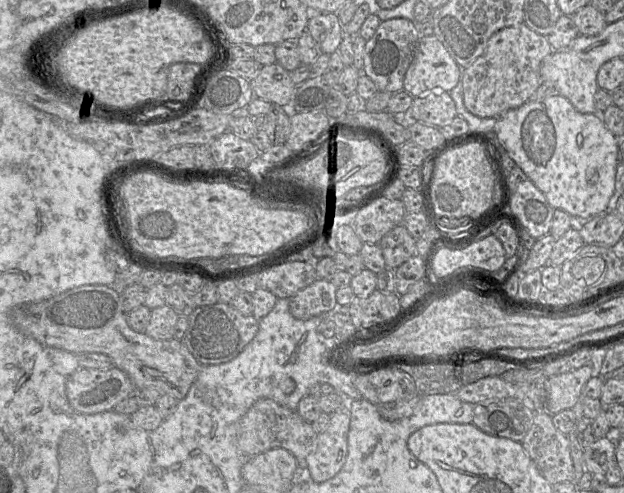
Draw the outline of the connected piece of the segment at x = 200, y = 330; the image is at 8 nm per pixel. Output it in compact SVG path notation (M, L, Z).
M230 303L195 307L188 316L188 328L181 341L201 366L224 363L250 343L258 331L259 320L252 314L241 314Z

